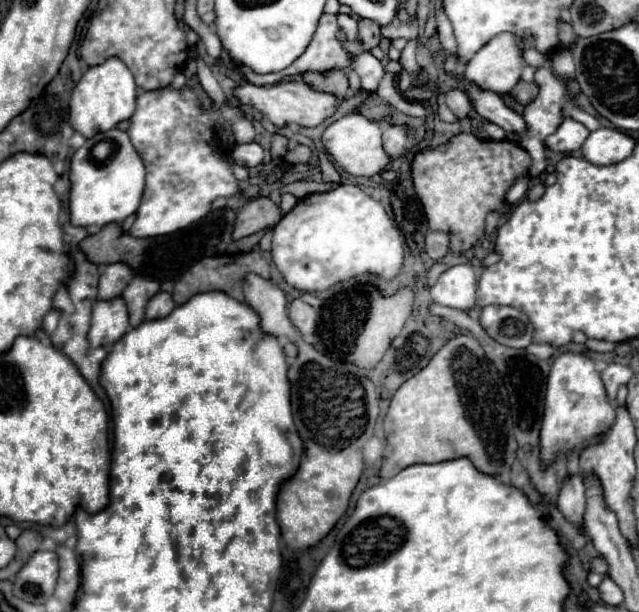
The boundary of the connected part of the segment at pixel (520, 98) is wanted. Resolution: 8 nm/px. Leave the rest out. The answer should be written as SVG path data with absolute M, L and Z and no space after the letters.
M519 82L515 88L513 88L513 92L511 92L511 96L519 102L519 104L529 104L535 96L537 96L537 84L529 84L529 82Z

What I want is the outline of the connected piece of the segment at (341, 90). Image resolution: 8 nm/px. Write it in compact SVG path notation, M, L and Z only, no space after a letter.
M333 68L333 70L327 70L327 72L305 72L303 80L309 86L313 86L313 88L317 88L321 92L335 94L339 100L347 98L349 82L347 82L347 72L345 70Z

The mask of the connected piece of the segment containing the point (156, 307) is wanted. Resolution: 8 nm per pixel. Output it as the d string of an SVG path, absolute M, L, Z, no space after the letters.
M159 292L157 296L153 296L153 300L149 300L145 316L147 316L149 320L159 320L159 318L165 318L173 308L175 308L175 302L173 302L171 294Z

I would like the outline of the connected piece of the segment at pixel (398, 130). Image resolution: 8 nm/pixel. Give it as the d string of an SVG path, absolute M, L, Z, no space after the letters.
M381 124L383 130L383 148L391 160L403 158L407 152L407 128L405 126L393 126L393 124Z

